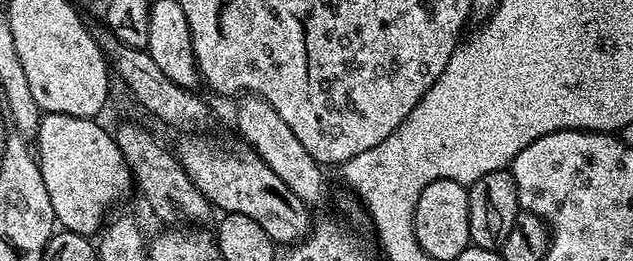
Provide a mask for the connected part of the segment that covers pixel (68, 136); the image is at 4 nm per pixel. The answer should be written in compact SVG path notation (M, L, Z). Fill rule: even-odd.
M49 112L44 115L43 121L39 124L37 137L39 143L37 159L41 178L45 178L45 190L49 190L49 202L53 202L53 214L58 227L88 238L94 237L104 227L103 218L109 206L133 188L131 171L117 146L114 135L95 123L99 122L82 116L66 116Z

